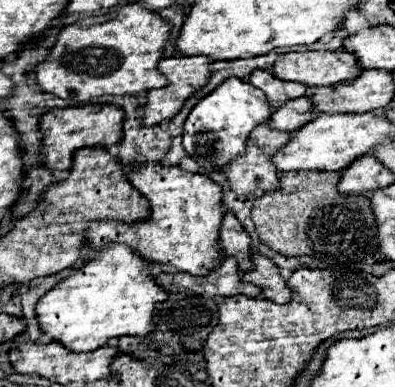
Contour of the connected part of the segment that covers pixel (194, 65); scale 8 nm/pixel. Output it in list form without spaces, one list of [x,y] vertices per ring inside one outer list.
[[[173,56],[173,58],[163,58],[159,62],[159,70],[167,78],[167,86],[147,92],[147,98],[145,98],[145,104],[143,104],[143,118],[141,118],[141,122],[145,126],[155,126],[155,124],[159,124],[163,120],[173,118],[179,112],[179,108],[183,106],[183,102],[195,90],[199,90],[207,82],[207,78],[211,74],[209,72],[209,62],[213,62],[213,60],[209,60],[205,56],[191,56],[191,58],[187,58],[187,56]]]

